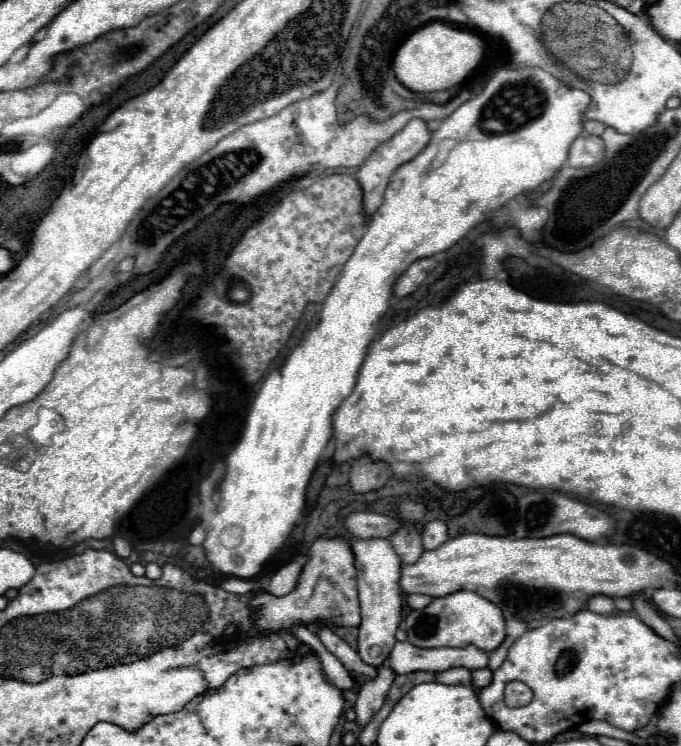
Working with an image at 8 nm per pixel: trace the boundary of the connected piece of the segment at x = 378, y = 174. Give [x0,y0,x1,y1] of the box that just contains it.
[356,118,430,216]

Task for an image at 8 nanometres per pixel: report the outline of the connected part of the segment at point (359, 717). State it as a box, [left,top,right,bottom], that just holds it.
[354,666,396,728]

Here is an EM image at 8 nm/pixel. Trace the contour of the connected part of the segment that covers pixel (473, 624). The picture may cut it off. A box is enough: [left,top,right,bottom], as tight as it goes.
[404,590,506,652]

